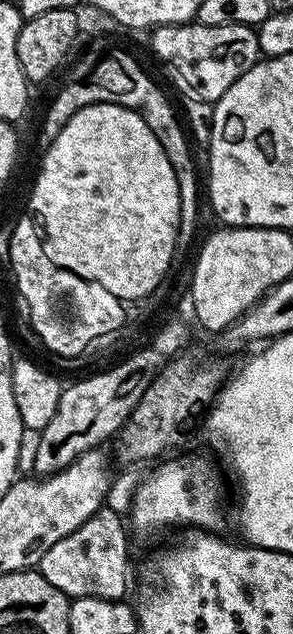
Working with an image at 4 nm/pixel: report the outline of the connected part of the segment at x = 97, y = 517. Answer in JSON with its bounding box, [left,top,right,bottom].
[37,509,129,599]

